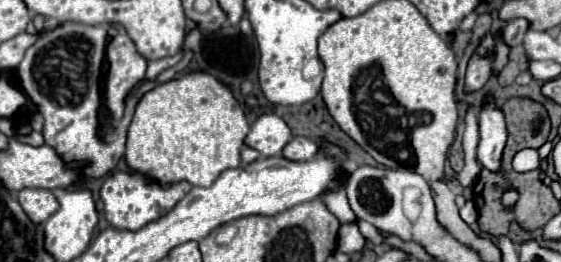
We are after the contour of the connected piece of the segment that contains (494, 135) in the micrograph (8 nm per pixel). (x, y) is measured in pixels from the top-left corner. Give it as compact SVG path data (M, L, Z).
M489 99L483 105L483 109L479 111L477 159L485 169L489 169L493 173L501 171L501 155L505 149L505 141L507 141L505 117Z

